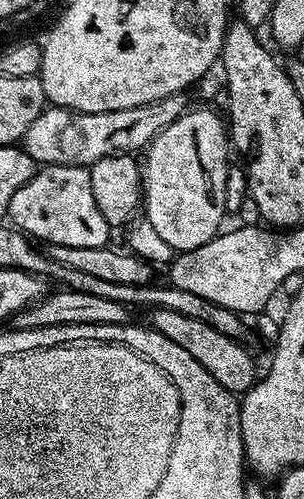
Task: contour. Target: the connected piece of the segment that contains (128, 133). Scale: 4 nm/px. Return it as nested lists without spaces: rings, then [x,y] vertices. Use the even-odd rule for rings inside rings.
[[[185,93],[167,95],[155,103],[131,107],[123,111],[103,111],[102,113],[75,113],[71,109],[46,107],[27,127],[23,138],[23,148],[38,166],[47,165],[93,165],[99,159],[116,153],[136,154],[136,149],[144,150],[149,140],[160,138],[168,125],[187,112]]]

